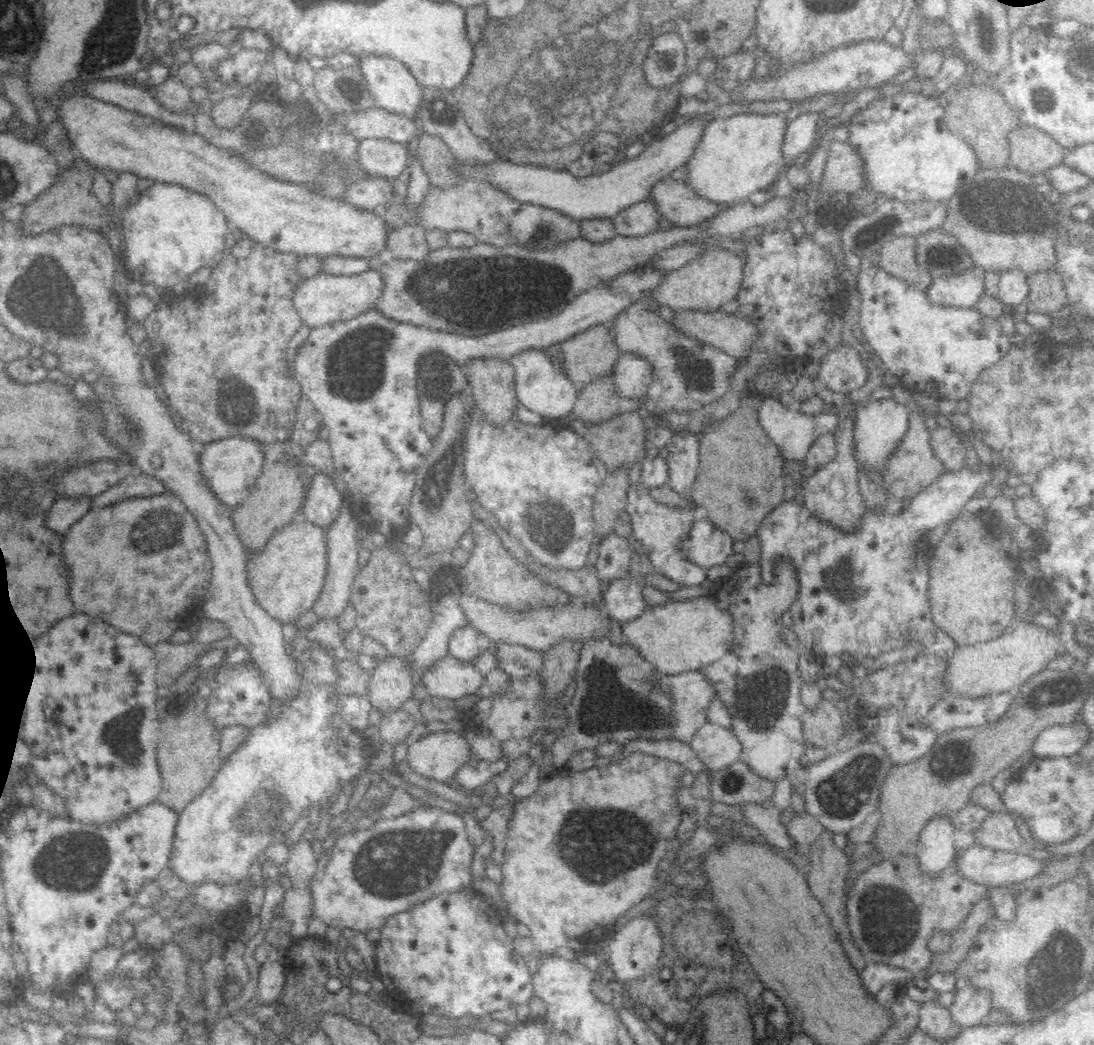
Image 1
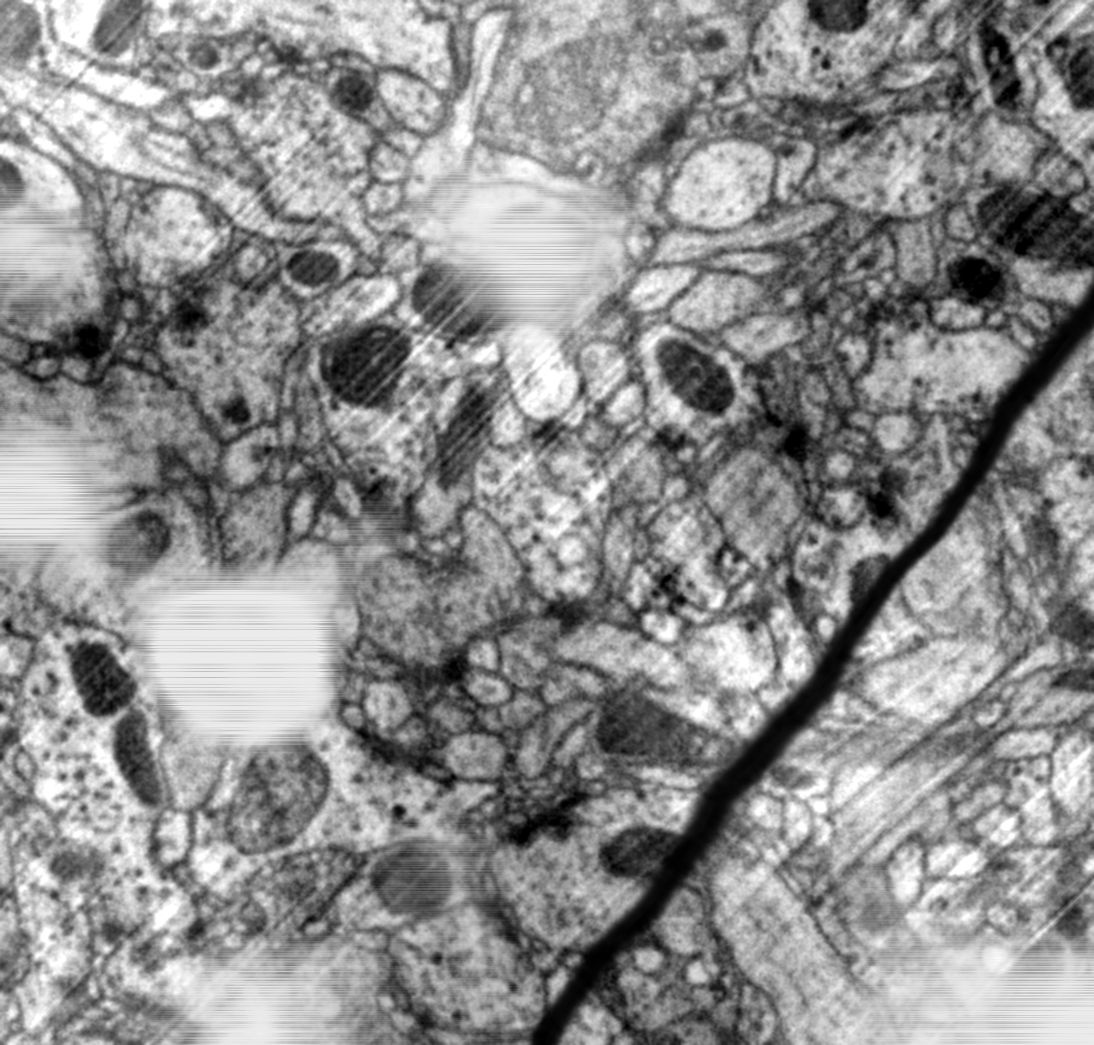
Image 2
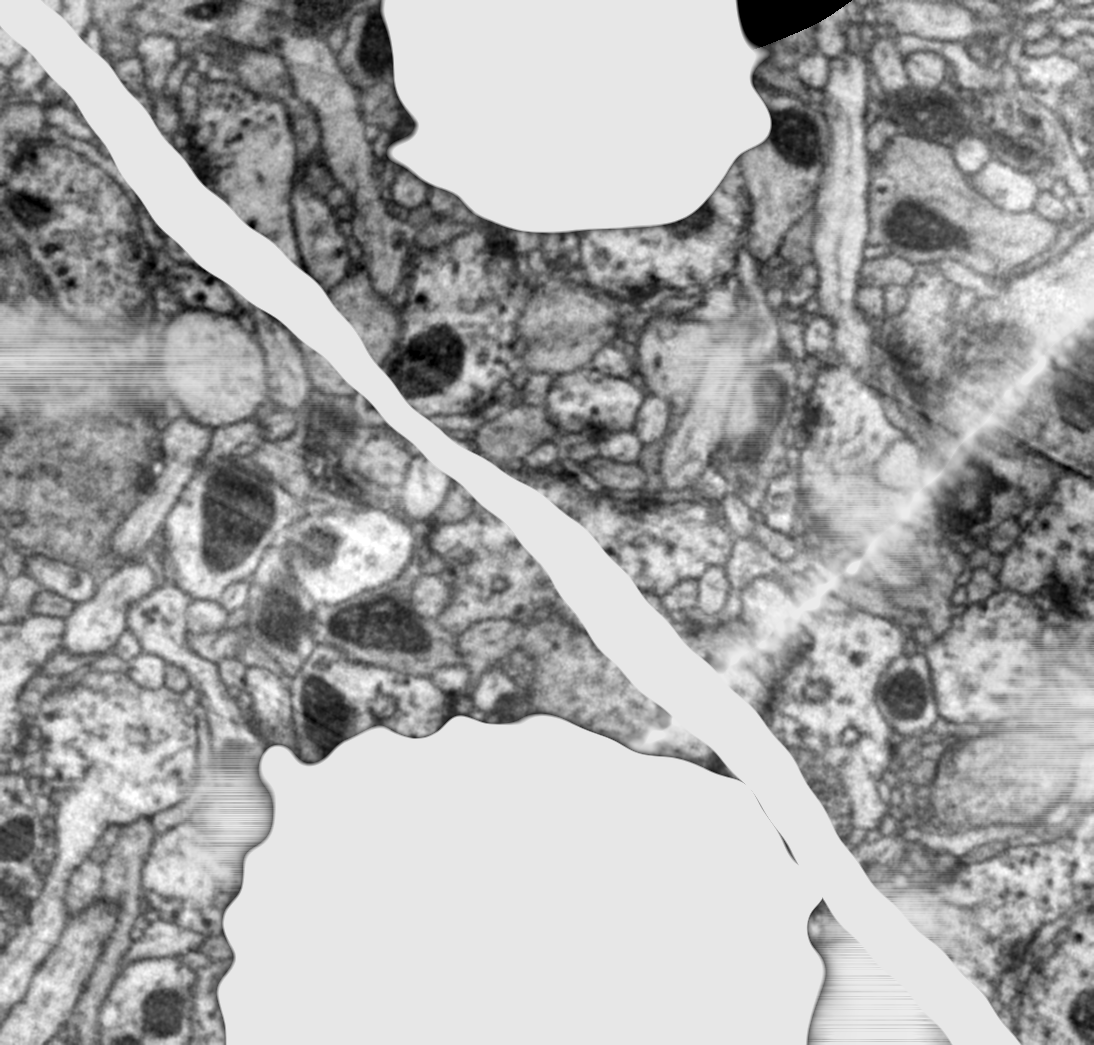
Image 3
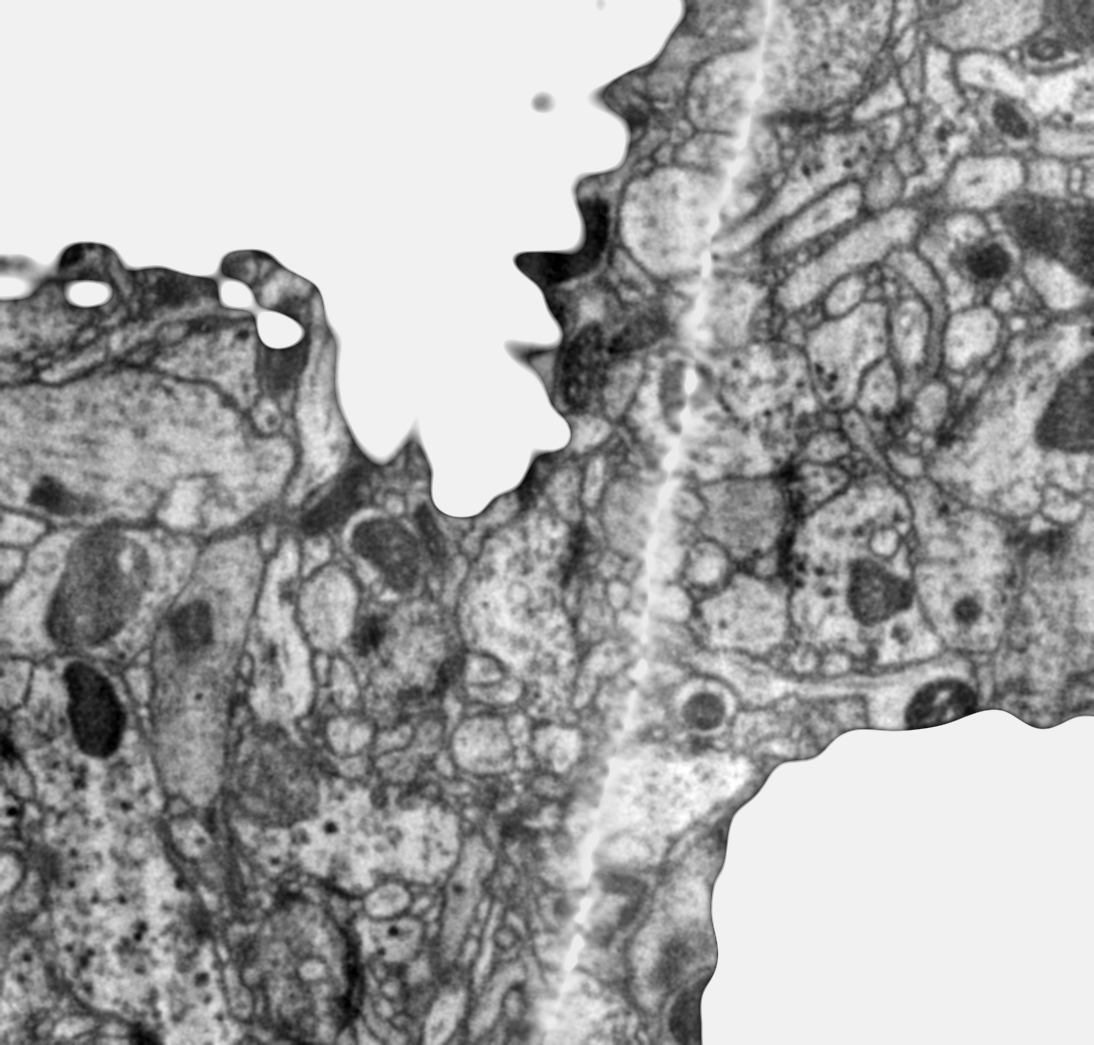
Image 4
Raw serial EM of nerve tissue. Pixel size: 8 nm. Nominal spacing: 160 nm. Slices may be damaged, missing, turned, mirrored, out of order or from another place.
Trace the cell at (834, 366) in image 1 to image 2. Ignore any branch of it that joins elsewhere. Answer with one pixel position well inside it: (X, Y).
(854, 350)

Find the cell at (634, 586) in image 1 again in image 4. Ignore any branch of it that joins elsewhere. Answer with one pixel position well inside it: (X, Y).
(674, 603)

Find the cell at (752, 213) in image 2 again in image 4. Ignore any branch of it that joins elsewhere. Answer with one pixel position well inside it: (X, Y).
(672, 221)

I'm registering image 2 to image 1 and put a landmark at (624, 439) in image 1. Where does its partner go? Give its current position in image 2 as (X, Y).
(633, 446)

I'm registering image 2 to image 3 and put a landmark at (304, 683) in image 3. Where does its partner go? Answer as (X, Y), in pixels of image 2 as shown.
(400, 334)

